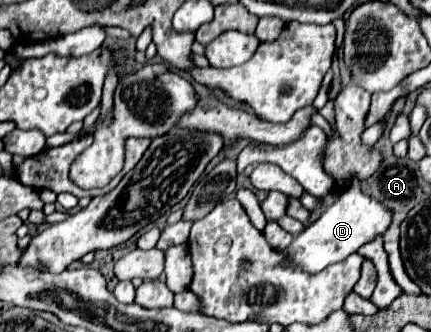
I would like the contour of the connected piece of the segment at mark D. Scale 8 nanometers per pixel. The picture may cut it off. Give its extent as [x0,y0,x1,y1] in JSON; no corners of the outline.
[286,177,392,273]

